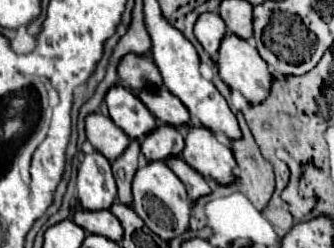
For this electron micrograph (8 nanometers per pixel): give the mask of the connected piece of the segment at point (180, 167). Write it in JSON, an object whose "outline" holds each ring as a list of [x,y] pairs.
{"outline":[[[179,156],[169,158],[169,160],[167,160],[167,166],[169,166],[169,168],[177,174],[177,178],[187,186],[187,194],[189,194],[189,198],[191,198],[193,202],[197,202],[201,196],[211,194],[211,188],[209,188],[209,184],[207,184],[207,180],[205,180],[201,174],[197,174],[193,168],[189,168]]]}

